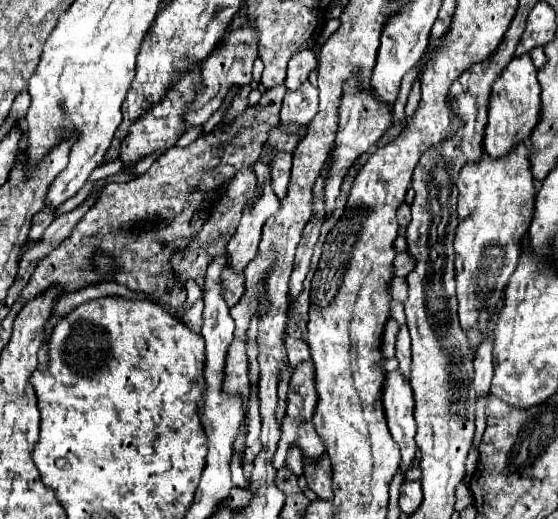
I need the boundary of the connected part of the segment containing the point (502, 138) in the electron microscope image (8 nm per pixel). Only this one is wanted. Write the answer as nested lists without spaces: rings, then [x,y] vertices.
[[[529,54],[513,56],[513,60],[505,66],[499,78],[493,82],[491,98],[489,98],[489,118],[485,126],[485,150],[493,158],[501,158],[513,150],[513,146],[521,140],[527,140],[535,122],[539,120],[541,106],[541,86],[537,80],[537,68],[531,62]]]

